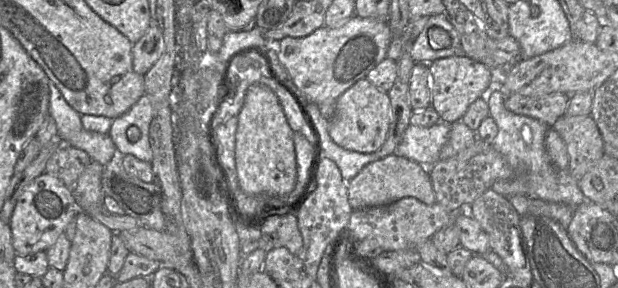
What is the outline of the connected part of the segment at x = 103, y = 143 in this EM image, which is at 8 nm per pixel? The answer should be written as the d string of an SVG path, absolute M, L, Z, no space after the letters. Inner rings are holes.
M50 80L49 90L49 115L55 121L59 137L87 152L92 161L103 166L107 164L117 151L110 135L86 130L81 122L81 114L67 103Z

